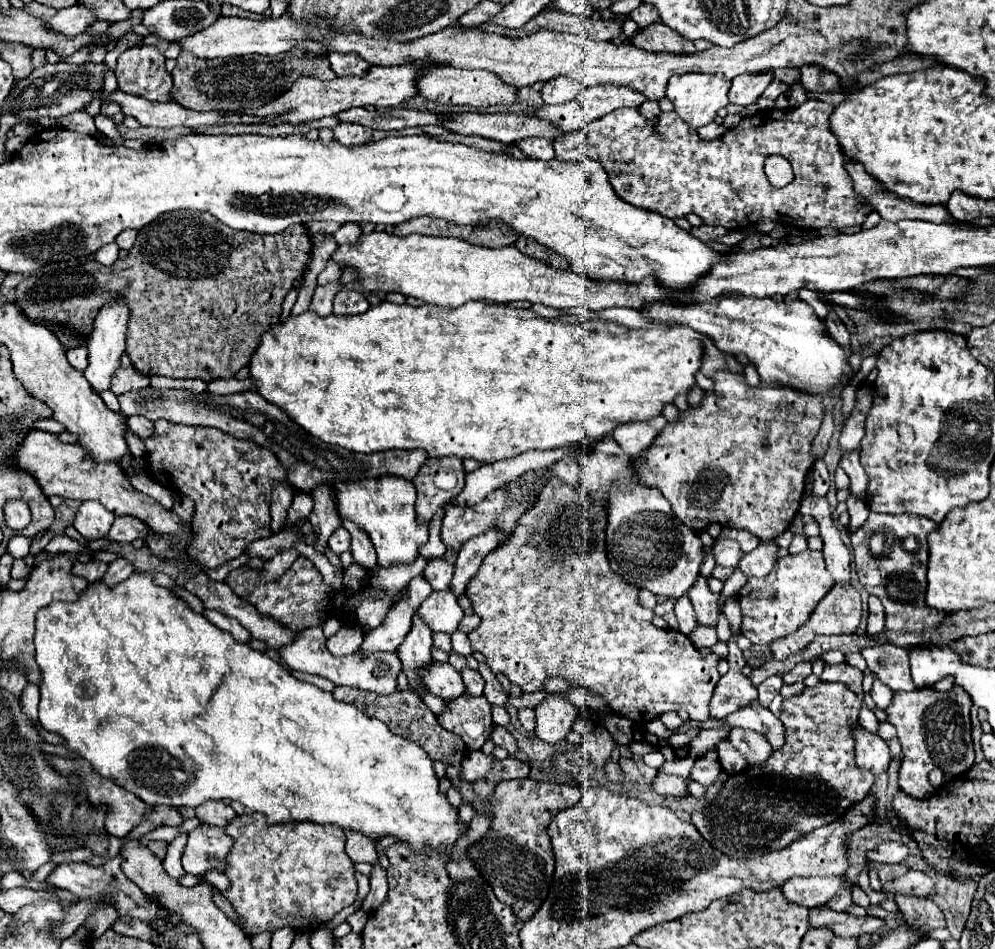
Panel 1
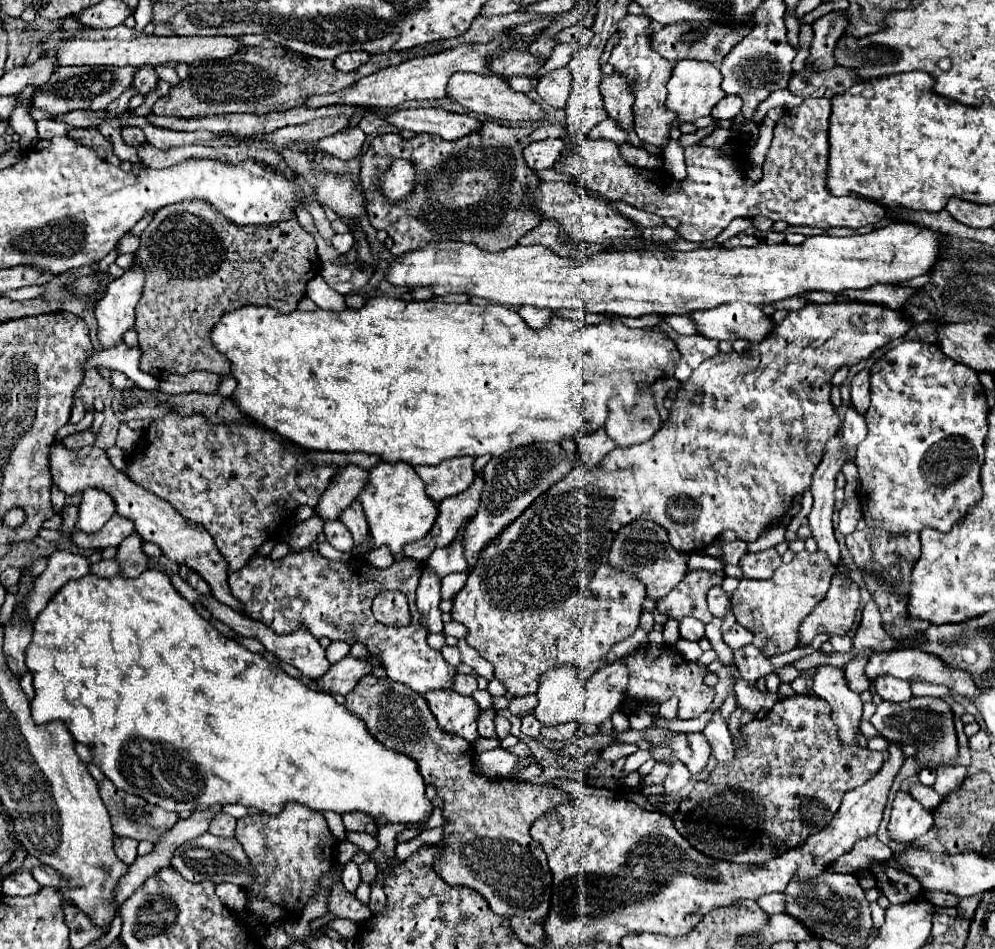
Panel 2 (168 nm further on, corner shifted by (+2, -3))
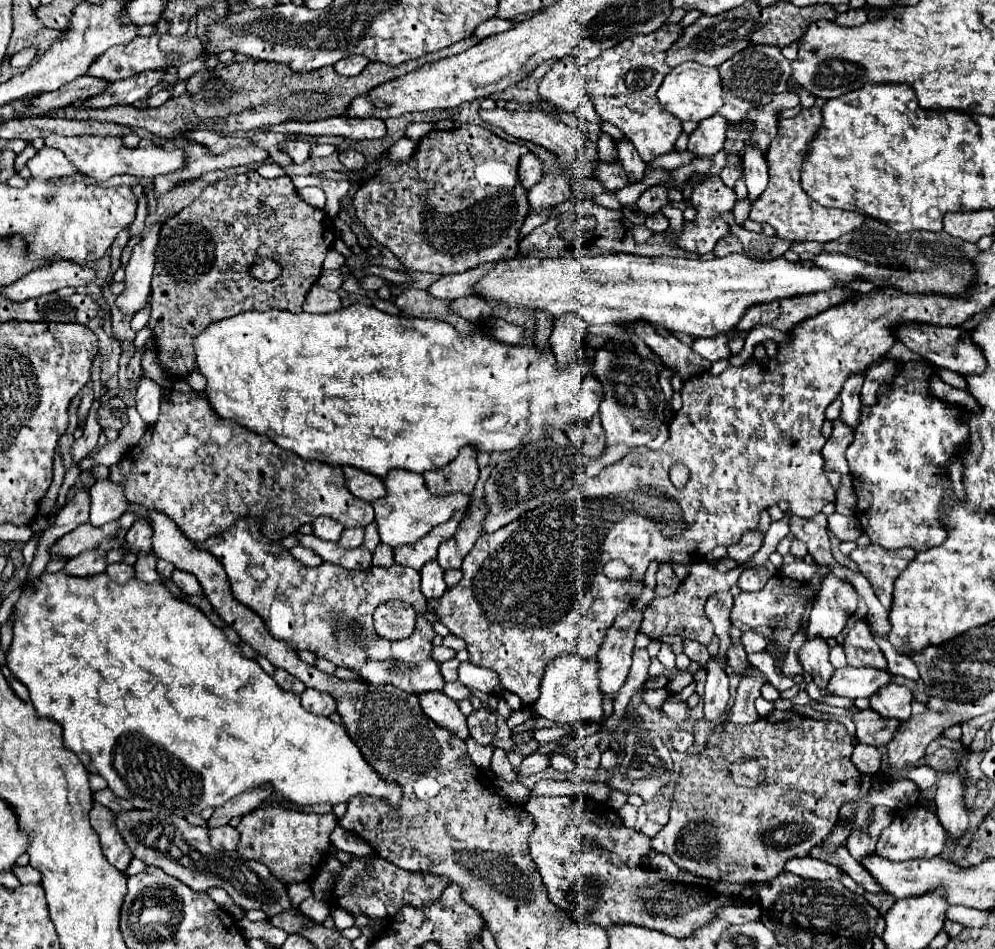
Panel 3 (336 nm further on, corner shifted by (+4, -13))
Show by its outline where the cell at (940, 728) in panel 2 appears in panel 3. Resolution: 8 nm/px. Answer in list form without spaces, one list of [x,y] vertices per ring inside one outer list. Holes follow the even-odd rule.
[[[865,709],[853,715],[853,723],[855,723],[855,737],[859,743],[867,743],[873,747],[881,747],[887,745],[895,733],[895,729],[899,727],[899,721],[895,719],[883,719],[879,717],[879,713]]]

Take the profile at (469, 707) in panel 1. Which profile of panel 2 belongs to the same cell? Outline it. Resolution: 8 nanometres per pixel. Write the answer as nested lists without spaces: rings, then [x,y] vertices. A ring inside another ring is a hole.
[[[451,689],[447,691],[429,691],[425,695],[439,727],[445,733],[455,733],[465,741],[473,743],[479,739],[477,717],[481,713],[473,697],[463,697]]]

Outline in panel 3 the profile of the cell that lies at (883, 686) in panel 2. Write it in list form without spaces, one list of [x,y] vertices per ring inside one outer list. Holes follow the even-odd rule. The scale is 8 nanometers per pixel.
[[[889,683],[883,685],[883,689],[877,689],[871,697],[871,709],[877,711],[883,719],[897,719],[897,721],[907,721],[911,717],[911,691],[907,687]]]

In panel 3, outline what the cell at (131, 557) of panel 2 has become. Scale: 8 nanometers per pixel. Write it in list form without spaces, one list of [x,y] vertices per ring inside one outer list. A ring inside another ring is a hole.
[[[137,519],[127,531],[127,543],[135,551],[151,551],[151,523],[147,519]]]

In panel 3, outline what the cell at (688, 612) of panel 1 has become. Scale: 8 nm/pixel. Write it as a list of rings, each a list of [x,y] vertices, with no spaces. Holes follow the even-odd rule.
[[[685,641],[685,655],[687,655],[691,661],[699,663],[701,669],[707,669],[707,663],[709,663],[709,659],[711,659],[707,647],[701,645],[701,643],[697,643],[697,641]]]

